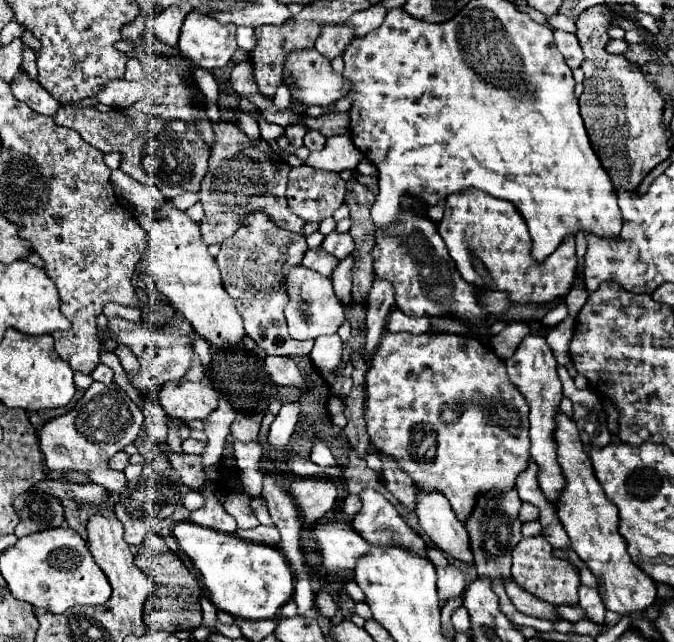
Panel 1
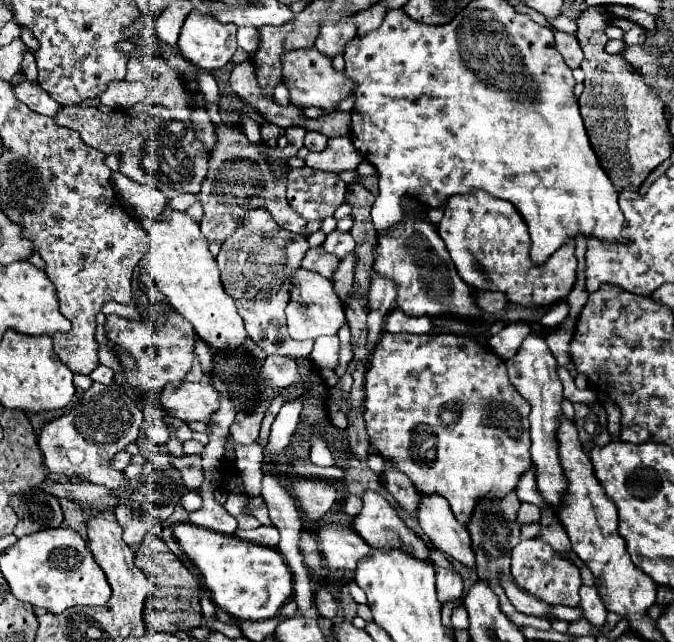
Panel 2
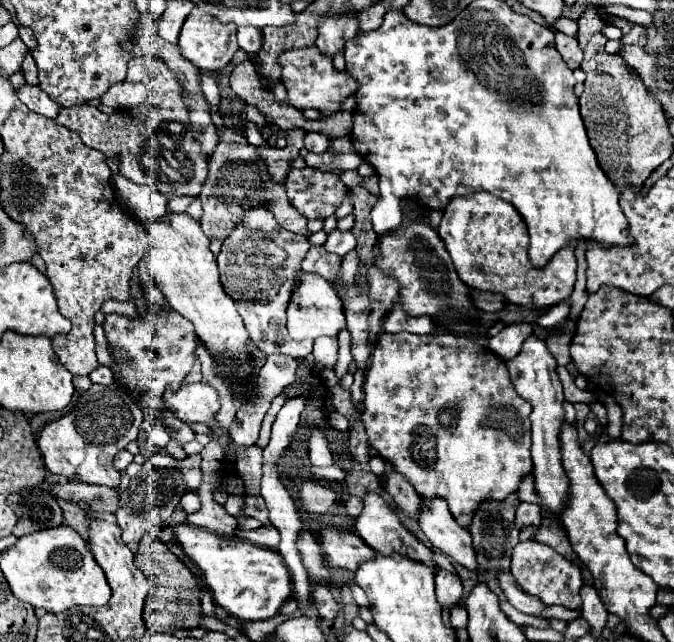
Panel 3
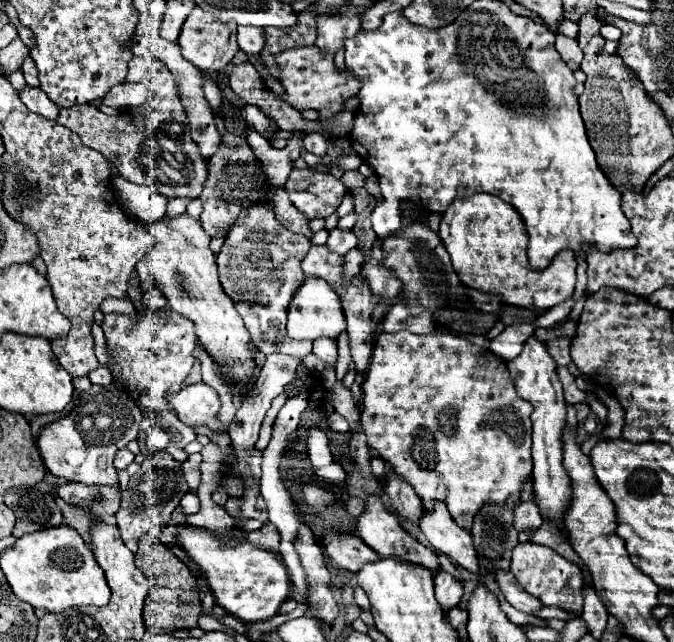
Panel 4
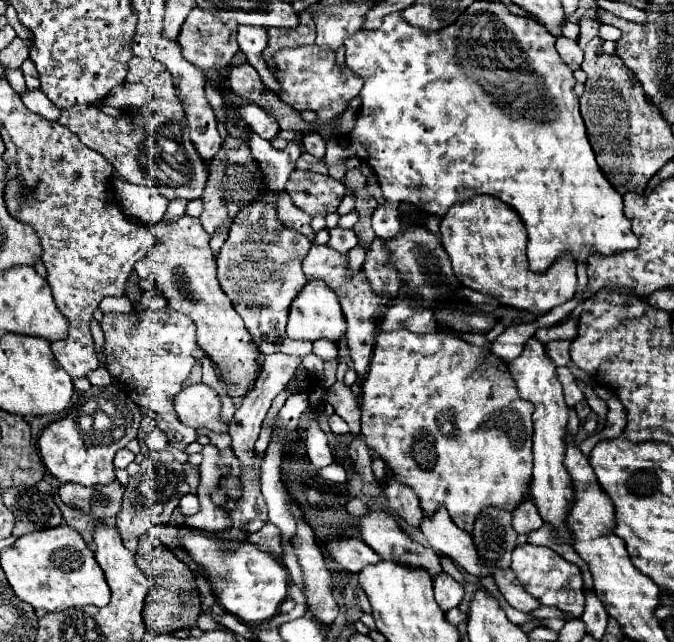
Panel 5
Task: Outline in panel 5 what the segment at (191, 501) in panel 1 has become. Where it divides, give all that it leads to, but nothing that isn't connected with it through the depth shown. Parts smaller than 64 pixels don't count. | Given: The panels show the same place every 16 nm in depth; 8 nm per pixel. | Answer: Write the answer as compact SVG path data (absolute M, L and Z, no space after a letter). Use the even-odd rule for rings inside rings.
M186 494L182 500L180 500L180 510L186 514L186 516L192 516L200 510L200 502L198 502L198 496L196 494Z

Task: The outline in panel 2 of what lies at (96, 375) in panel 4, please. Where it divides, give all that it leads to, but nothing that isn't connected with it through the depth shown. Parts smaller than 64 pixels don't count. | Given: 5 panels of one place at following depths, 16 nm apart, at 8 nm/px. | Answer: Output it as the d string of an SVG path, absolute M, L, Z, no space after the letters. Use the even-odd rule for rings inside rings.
M100 364L100 366L90 374L90 378L92 378L94 382L100 382L100 384L110 384L110 382L114 380L114 370Z

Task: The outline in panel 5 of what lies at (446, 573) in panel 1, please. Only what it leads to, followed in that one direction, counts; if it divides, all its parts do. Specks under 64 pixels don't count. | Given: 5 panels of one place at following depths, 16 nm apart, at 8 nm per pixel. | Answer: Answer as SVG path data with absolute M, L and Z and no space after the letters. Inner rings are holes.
M442 572L440 576L434 578L434 596L436 602L440 604L440 608L444 612L456 608L464 596L464 586L460 582L456 582L450 574Z

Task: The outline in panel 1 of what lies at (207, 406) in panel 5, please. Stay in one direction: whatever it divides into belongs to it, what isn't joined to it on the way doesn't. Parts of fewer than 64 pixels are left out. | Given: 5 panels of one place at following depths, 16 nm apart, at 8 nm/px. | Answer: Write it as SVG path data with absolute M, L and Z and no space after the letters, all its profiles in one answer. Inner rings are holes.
M180 380L180 384L164 384L160 390L160 406L168 416L176 416L186 422L194 418L204 420L218 408L218 396L220 394L206 380Z

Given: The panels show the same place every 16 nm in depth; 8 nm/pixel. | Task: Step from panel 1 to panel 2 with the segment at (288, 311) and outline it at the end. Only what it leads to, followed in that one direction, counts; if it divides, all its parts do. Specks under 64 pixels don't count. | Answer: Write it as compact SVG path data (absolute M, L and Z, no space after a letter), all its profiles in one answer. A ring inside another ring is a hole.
M296 268L290 276L290 300L286 306L286 320L288 320L288 332L294 340L316 340L322 334L336 334L340 326L344 326L344 306L340 298L334 294L332 282L312 270Z

